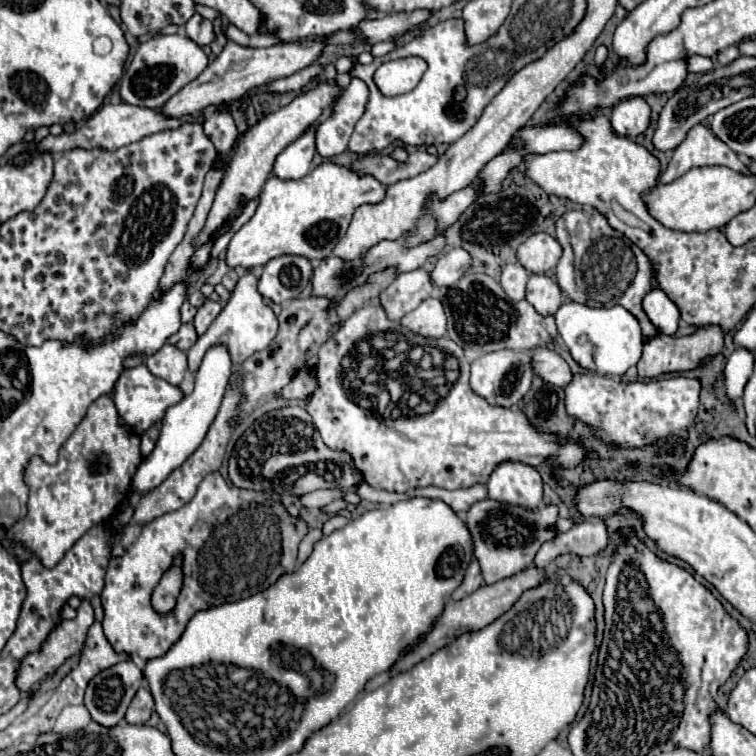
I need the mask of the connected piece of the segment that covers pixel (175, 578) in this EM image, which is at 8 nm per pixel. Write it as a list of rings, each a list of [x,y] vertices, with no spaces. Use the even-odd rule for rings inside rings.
[[[176,556],[172,566],[166,570],[166,574],[152,592],[152,608],[162,616],[172,612],[180,588],[182,588],[182,556]]]

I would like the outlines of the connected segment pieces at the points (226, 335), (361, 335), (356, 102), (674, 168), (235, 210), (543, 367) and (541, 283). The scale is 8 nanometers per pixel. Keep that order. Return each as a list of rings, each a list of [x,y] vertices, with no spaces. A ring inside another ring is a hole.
[[[246,272],[238,280],[236,288],[232,290],[230,302],[222,308],[222,312],[212,322],[212,326],[206,330],[206,334],[202,334],[196,340],[196,344],[190,348],[190,352],[188,352],[188,370],[190,372],[198,370],[198,366],[202,362],[206,350],[210,346],[214,346],[214,344],[226,346],[228,352],[230,352],[230,356],[232,356],[232,362],[234,364],[242,364],[250,354],[254,354],[258,350],[264,350],[272,342],[274,334],[278,332],[278,318],[274,316],[272,308],[266,306],[266,302],[262,302],[264,298],[258,294],[256,284],[258,284],[258,280],[256,280],[256,276],[252,272]]]
[[[378,304],[362,306],[346,320],[342,330],[338,330],[338,334],[334,334],[334,338],[330,338],[330,342],[326,342],[326,346],[322,346],[318,350],[318,364],[314,370],[316,370],[314,374],[318,380],[318,388],[314,390],[314,394],[310,396],[308,406],[306,406],[308,414],[314,420],[314,426],[318,428],[326,446],[330,446],[332,450],[344,450],[352,456],[354,466],[360,470],[364,480],[376,490],[406,492],[406,490],[424,488],[424,486],[458,490],[458,488],[470,488],[474,484],[486,484],[492,470],[502,462],[522,462],[522,464],[538,466],[546,458],[556,458],[558,466],[578,466],[586,458],[586,452],[578,442],[566,442],[566,446],[562,446],[562,450],[558,450],[558,446],[554,446],[554,438],[542,438],[542,434],[538,434],[538,430],[534,430],[534,426],[530,426],[530,422],[526,422],[526,416],[520,410],[514,412],[514,410],[506,410],[502,406],[490,406],[484,398],[476,396],[468,384],[470,364],[464,358],[464,350],[456,342],[452,342],[450,338],[426,340],[422,336],[414,336],[406,328],[402,330],[402,326],[398,322],[390,322]],[[388,330],[402,332],[410,346],[434,346],[434,348],[440,348],[444,354],[454,356],[458,362],[458,372],[448,374],[446,386],[442,386],[442,390],[432,390],[432,396],[424,396],[422,402],[428,402],[426,412],[418,414],[414,418],[384,418],[378,412],[362,410],[354,400],[348,398],[348,394],[342,388],[342,378],[340,378],[342,376],[342,364],[340,364],[342,358],[354,348],[356,342],[360,342],[368,336],[374,336],[378,332],[388,332]]]
[[[352,78],[350,86],[334,104],[332,114],[316,128],[316,150],[324,158],[342,154],[348,148],[354,124],[363,115],[369,92],[359,78]]]
[[[704,124],[694,126],[682,146],[672,152],[672,160],[668,162],[666,172],[660,176],[662,184],[668,184],[680,176],[684,176],[694,166],[726,166],[740,174],[750,174],[748,166],[738,160],[738,156],[712,134],[712,130]]]
[[[336,80],[320,82],[316,88],[304,92],[304,94],[298,94],[290,104],[286,104],[280,110],[268,114],[258,124],[254,124],[254,126],[250,126],[246,130],[246,134],[240,138],[236,150],[232,152],[232,158],[228,162],[222,186],[218,188],[214,204],[212,204],[212,208],[208,212],[206,224],[204,224],[204,228],[200,230],[200,234],[196,238],[196,244],[194,244],[196,248],[202,246],[202,244],[206,244],[214,234],[222,236],[224,232],[230,230],[232,222],[236,220],[236,216],[242,214],[244,206],[250,200],[258,198],[258,194],[260,194],[266,178],[272,174],[272,166],[274,166],[276,156],[286,146],[290,146],[296,138],[300,138],[314,122],[318,122],[318,118],[322,116],[322,112],[334,104],[334,100],[336,100],[338,94],[340,94],[340,86],[336,84]]]
[[[538,346],[532,350],[532,370],[538,378],[552,386],[566,386],[566,382],[570,382],[572,378],[568,364],[546,346]]]
[[[532,274],[530,276],[528,290],[526,290],[526,300],[542,316],[554,316],[564,302],[556,280],[552,280],[544,274]]]

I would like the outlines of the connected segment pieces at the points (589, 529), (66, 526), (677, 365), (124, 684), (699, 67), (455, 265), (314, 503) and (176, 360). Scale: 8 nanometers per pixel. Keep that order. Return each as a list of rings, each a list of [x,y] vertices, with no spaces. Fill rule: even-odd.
[[[584,520],[574,524],[568,532],[556,534],[552,540],[544,542],[534,556],[536,568],[546,568],[554,558],[562,554],[596,556],[606,548],[606,526],[600,520]]]
[[[108,394],[100,396],[96,402],[92,402],[86,418],[80,422],[76,432],[60,448],[60,458],[56,464],[50,466],[40,456],[32,456],[24,472],[24,482],[30,488],[28,514],[8,530],[8,538],[26,544],[46,568],[54,568],[62,560],[62,556],[74,546],[74,542],[82,534],[86,534],[86,530],[108,522],[114,510],[122,506],[124,496],[130,492],[130,478],[134,476],[134,470],[140,466],[140,462],[140,438],[132,430],[118,424],[118,412],[112,398]]]
[[[698,326],[694,334],[682,336],[682,338],[660,334],[644,344],[644,352],[642,352],[642,358],[638,362],[638,374],[642,378],[656,378],[656,376],[668,374],[668,372],[692,370],[704,358],[716,356],[722,350],[722,344],[724,344],[724,332],[720,326]]]
[[[118,662],[98,672],[86,688],[86,708],[102,726],[116,726],[142,684],[142,670],[134,662]]]
[[[694,54],[694,56],[688,56],[686,58],[686,66],[690,72],[698,72],[698,74],[704,74],[706,70],[712,70],[714,68],[714,62],[706,56],[700,56],[700,54]]]
[[[452,248],[446,252],[430,272],[430,282],[434,288],[452,286],[470,268],[470,254],[462,248]]]
[[[314,490],[310,494],[304,494],[298,498],[298,504],[304,508],[320,508],[324,504],[330,504],[332,500],[340,498],[344,492],[342,490]]]
[[[164,344],[158,352],[148,356],[146,366],[154,376],[178,386],[186,374],[186,354],[172,344]]]

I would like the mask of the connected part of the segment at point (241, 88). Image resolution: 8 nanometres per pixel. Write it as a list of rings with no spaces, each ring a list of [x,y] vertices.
[[[228,40],[222,54],[208,64],[208,68],[188,86],[184,86],[178,94],[174,94],[164,106],[166,114],[186,114],[186,110],[204,110],[206,106],[218,102],[232,102],[244,96],[248,90],[262,86],[266,82],[286,78],[294,72],[300,72],[312,66],[322,56],[324,44],[316,40],[296,42],[296,44],[276,44],[270,48],[244,48]]]

